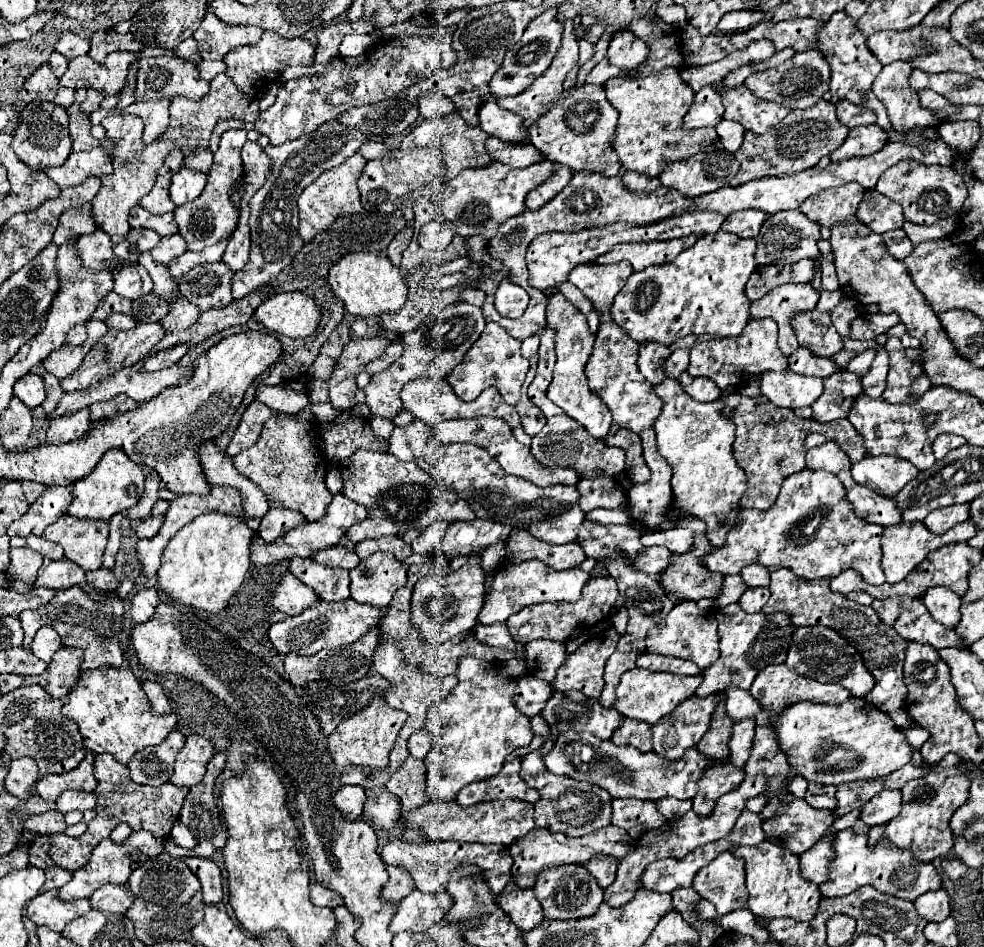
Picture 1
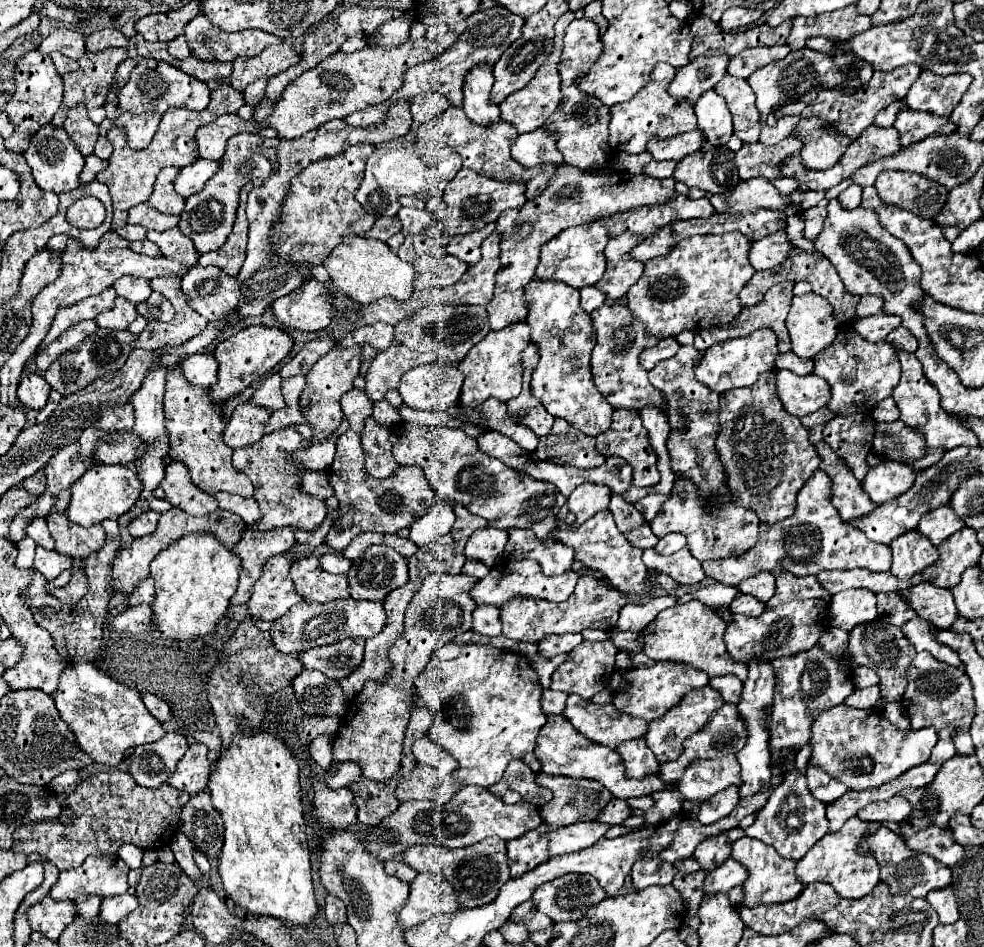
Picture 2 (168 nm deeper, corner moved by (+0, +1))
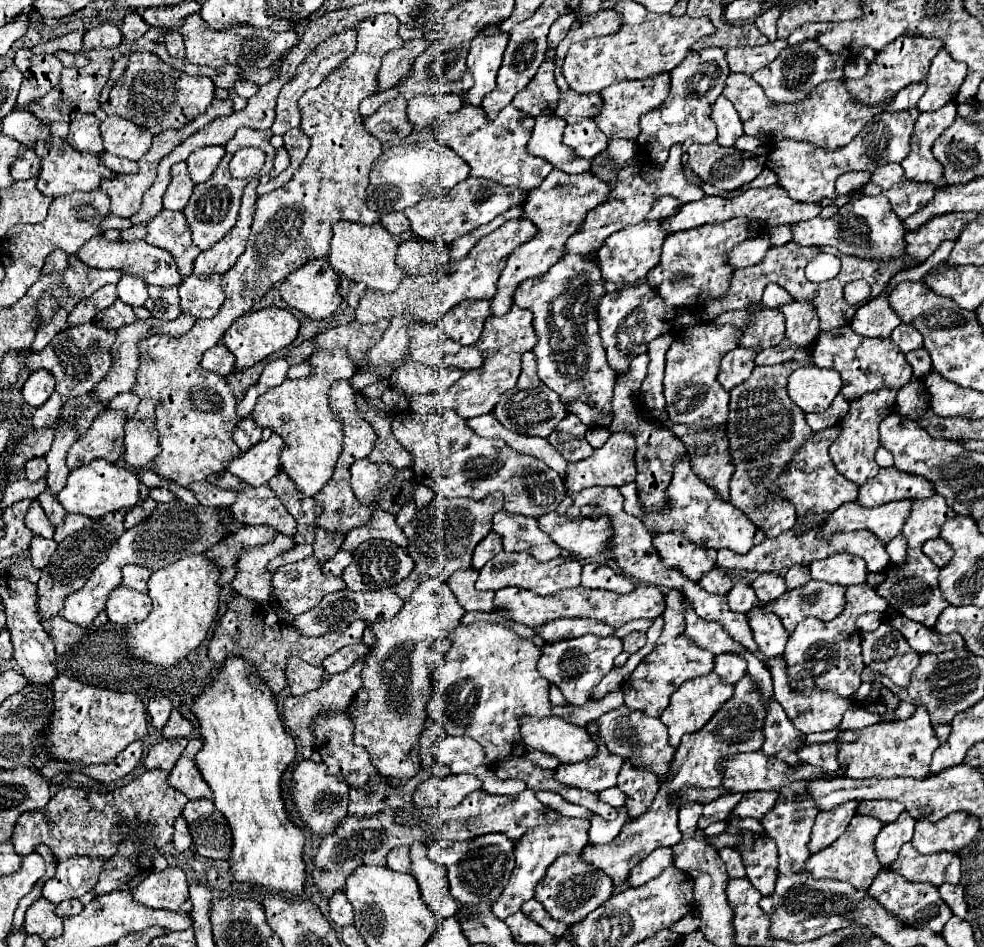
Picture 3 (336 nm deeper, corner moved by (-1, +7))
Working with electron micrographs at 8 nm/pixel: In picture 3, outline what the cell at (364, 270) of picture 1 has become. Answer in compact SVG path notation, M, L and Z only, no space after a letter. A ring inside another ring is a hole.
M339 220L333 226L329 264L337 274L345 274L353 282L365 282L367 288L395 292L403 278L407 278L407 272L401 272L401 268L397 268L397 246L397 238L389 234L379 222L373 226L361 226L357 222Z

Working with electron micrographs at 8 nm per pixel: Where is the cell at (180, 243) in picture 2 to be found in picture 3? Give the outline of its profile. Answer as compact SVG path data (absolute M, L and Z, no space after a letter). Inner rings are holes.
M161 210L161 214L147 222L145 240L157 248L171 252L181 276L189 276L193 272L193 262L201 250L193 244L183 212Z

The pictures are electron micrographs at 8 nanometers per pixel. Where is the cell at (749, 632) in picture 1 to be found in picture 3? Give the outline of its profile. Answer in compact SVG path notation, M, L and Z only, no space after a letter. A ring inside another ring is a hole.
M811 580L805 586L785 592L781 598L765 604L763 610L779 616L785 630L791 634L793 628L809 616L815 616L825 622L833 620L845 608L843 596L845 586Z

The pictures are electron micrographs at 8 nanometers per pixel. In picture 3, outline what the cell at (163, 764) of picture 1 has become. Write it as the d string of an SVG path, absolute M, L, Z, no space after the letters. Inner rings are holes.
M161 738L157 744L149 748L149 754L143 760L143 766L147 770L161 768L161 770L171 770L179 756L183 754L187 746L187 738Z

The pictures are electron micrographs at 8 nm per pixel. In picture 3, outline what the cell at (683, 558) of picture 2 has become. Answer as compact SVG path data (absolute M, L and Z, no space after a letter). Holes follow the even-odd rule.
M711 568L709 572L705 572L705 576L701 576L699 586L705 588L707 592L711 592L711 594L721 594L721 596L725 596L725 594L729 592L729 588L733 586L733 582L731 582L731 578L727 576L725 570Z

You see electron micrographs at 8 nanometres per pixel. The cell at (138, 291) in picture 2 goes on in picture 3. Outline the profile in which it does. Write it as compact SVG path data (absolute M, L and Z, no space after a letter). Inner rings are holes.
M123 274L117 282L117 296L131 306L143 306L147 300L147 284L131 274Z

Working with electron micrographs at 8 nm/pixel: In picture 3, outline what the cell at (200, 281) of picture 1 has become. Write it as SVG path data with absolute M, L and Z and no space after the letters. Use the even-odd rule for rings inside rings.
M189 274L183 278L179 286L181 294L181 310L189 312L197 318L213 318L225 302L225 292L221 286L223 274L197 276Z

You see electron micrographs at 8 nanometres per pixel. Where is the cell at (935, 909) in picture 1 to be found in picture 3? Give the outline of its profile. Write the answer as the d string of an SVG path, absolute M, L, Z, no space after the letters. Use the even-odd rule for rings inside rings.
M943 884L939 886L939 894L945 900L945 904L951 908L951 912L959 918L965 918L967 914L967 902L963 896L963 886L961 884Z

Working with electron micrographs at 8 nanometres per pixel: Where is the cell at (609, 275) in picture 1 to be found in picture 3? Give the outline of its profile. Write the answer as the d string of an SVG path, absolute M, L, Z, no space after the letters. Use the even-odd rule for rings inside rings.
M643 220L641 224L623 228L613 232L603 248L599 250L599 268L601 268L601 276L605 282L613 282L617 286L631 286L635 282L643 282L645 274L659 262L661 256L661 244L665 240L667 232L663 232L659 228L657 220Z

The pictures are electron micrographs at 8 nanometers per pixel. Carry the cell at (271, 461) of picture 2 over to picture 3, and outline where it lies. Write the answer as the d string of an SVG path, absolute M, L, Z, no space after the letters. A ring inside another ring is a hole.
M267 484L257 486L257 488L239 486L237 490L239 490L237 502L231 506L237 522L241 522L243 526L267 524L285 536L295 534L293 516L285 510L281 500L277 500L277 496L273 496L273 490Z

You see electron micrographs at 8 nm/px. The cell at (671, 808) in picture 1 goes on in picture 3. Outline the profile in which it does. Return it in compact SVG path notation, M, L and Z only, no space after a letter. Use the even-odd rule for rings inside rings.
M615 786L615 788L609 788L609 790L605 790L605 792L601 792L599 794L599 798L601 800L605 800L607 804L611 804L611 806L615 806L615 808L619 808L619 806L623 806L625 804L625 794Z

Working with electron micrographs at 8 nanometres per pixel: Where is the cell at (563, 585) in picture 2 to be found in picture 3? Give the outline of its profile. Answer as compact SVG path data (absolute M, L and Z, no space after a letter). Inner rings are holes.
M499 552L485 568L479 570L479 578L475 588L477 590L501 590L505 586L525 588L541 596L549 596L553 592L561 592L565 588L573 588L581 584L581 564L571 556L559 556L551 562L537 562L529 552Z

